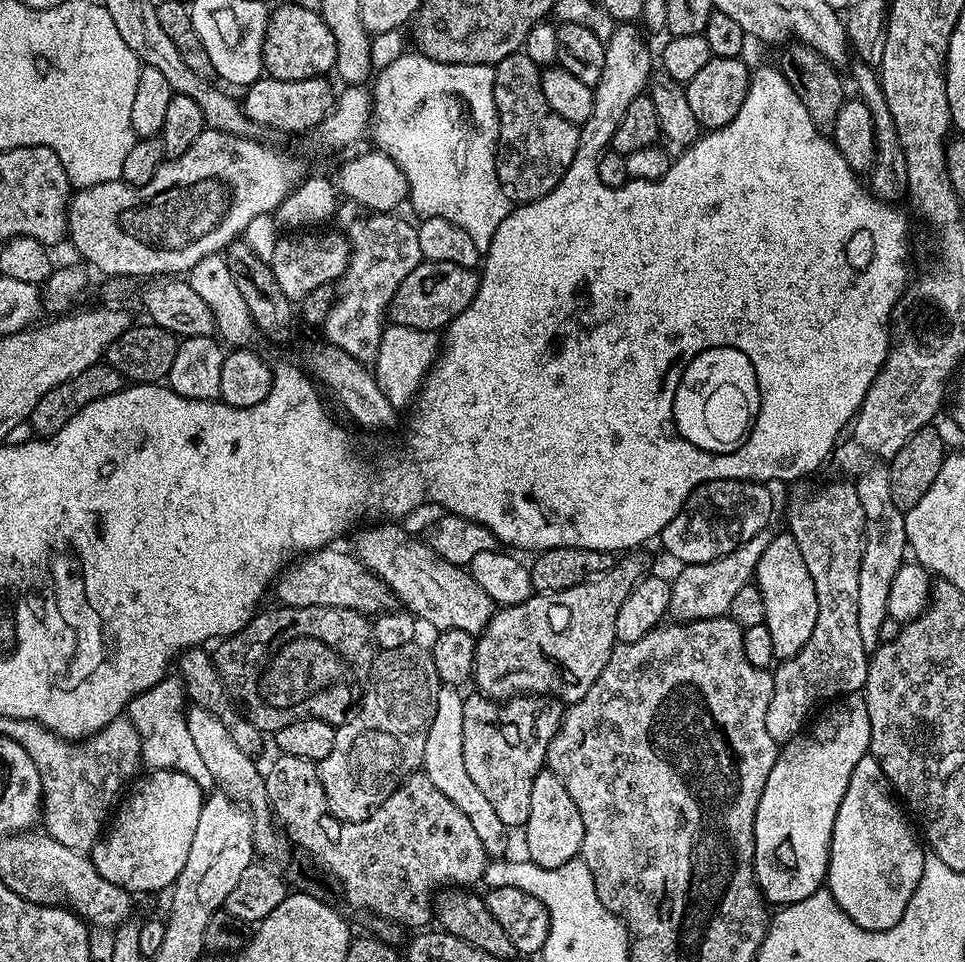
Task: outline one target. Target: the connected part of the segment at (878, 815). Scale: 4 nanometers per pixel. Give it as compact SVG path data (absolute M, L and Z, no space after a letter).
M870 754L864 756L850 774L846 794L842 794L838 814L834 818L834 830L828 851L826 890L840 909L865 932L885 932L896 925L922 878L926 852L918 836L916 841L907 818L909 819L905 809L898 803L882 766L878 766L878 762Z

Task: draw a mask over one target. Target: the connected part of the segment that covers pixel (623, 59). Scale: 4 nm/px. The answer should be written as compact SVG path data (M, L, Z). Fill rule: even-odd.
M630 22L621 23L606 41L606 66L602 68L602 76L593 89L598 105L594 112L594 123L609 135L617 132L618 123L625 116L627 107L645 91L652 76L652 64L654 68L654 54L651 54L636 26Z

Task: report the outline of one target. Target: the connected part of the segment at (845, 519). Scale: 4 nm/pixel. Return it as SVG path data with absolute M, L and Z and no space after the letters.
M844 483L848 484L828 484L818 489L809 500L802 501L793 510L787 524L794 542L798 542L798 550L802 550L802 562L806 562L806 570L810 570L810 578L814 578L818 618L814 622L814 634L810 634L806 646L802 646L802 650L788 660L779 661L772 672L774 694L770 694L770 706L764 721L770 738L774 738L780 746L787 744L809 723L813 715L812 707L819 700L832 702L859 693L866 682L870 652L862 646L862 633L858 631L858 566L864 549L864 515L855 483Z

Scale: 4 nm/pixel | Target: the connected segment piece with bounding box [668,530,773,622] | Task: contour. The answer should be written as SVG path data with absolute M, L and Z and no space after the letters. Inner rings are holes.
M765 530L754 534L750 542L742 542L738 550L730 550L717 560L702 562L701 564L685 564L679 570L676 577L671 577L672 593L670 594L670 606L668 611L671 619L676 622L686 620L705 620L715 616L727 616L730 610L730 601L734 599L734 593L742 590L756 575L758 558L762 558L762 550L773 538L771 531Z

